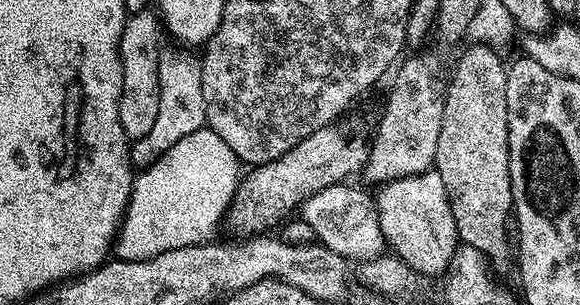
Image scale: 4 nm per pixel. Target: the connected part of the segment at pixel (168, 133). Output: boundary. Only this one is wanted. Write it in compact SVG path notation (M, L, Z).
M164 45L160 53L160 106L152 129L144 137L130 143L131 164L138 169L150 167L172 145L203 130L206 124L206 102L204 101L201 58L180 45Z

